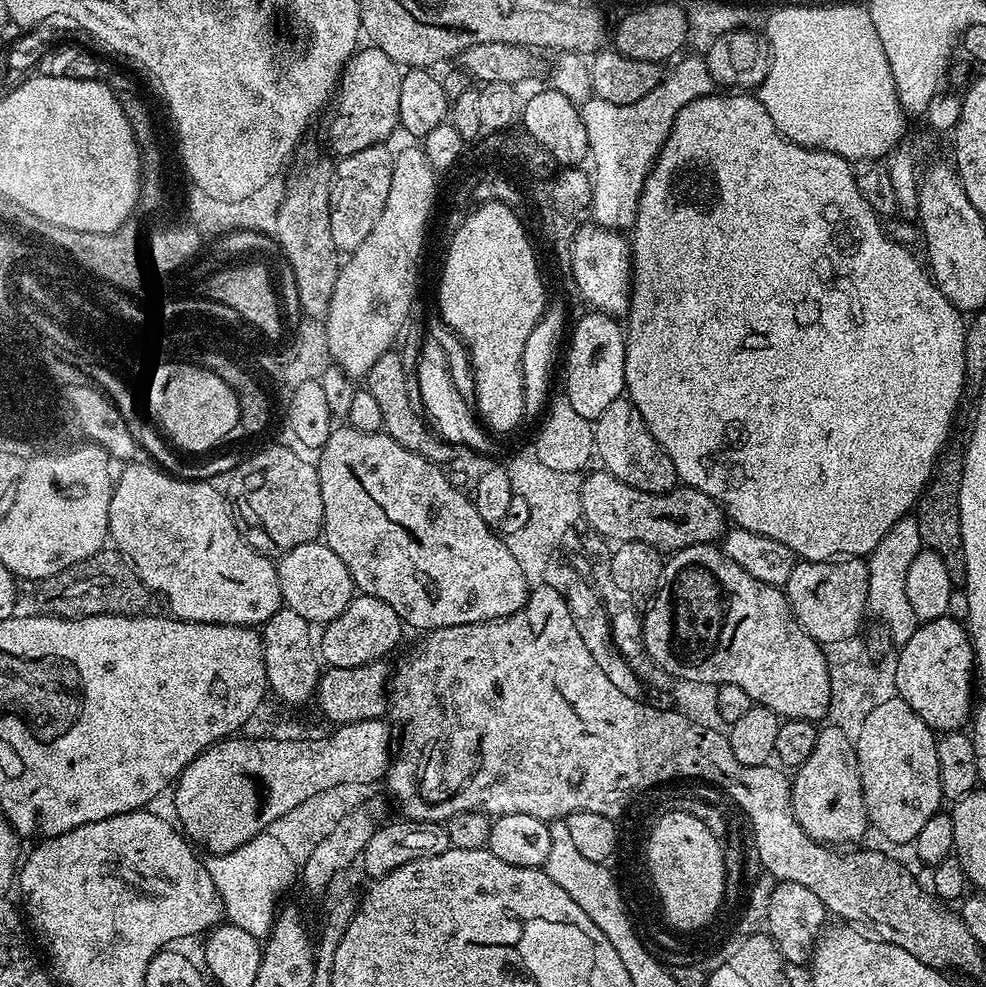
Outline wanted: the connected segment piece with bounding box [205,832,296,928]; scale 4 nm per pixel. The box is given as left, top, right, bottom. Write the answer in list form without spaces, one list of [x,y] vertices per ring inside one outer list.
[[[263,832],[256,835],[250,842],[244,843],[236,851],[216,856],[216,864],[205,861],[207,872],[215,884],[223,900],[225,915],[229,923],[240,928],[240,920],[244,920],[244,912],[252,912],[252,908],[240,908],[252,892],[264,892],[264,888],[272,888],[272,892],[283,893],[286,886],[295,881],[296,866],[293,859],[286,855],[282,839],[274,832]]]

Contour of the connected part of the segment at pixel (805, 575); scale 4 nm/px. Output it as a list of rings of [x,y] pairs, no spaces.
[[[837,558],[835,560],[800,560],[790,570],[790,578],[782,585],[788,605],[802,630],[822,646],[855,637],[860,623],[868,612],[868,561],[864,558]]]

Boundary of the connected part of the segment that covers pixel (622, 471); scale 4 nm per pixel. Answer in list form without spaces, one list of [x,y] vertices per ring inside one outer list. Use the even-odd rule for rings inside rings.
[[[621,398],[610,402],[606,411],[594,421],[592,433],[596,439],[594,452],[598,460],[604,463],[601,464],[603,471],[609,472],[616,480],[626,482],[626,486],[634,486],[634,490],[646,490],[650,494],[662,494],[677,487],[678,477],[674,462],[670,462],[670,454],[666,454],[654,434],[650,434],[642,414],[638,414],[631,400]]]

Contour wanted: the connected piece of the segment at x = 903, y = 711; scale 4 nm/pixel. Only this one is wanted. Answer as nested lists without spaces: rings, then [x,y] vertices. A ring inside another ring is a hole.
[[[894,695],[889,701],[879,703],[878,706],[875,706],[874,710],[867,715],[866,722],[863,723],[862,732],[854,739],[860,781],[862,782],[862,794],[864,795],[866,810],[868,811],[868,823],[875,831],[877,828],[892,844],[911,845],[915,841],[917,834],[922,830],[922,826],[926,826],[926,822],[930,818],[934,818],[934,814],[941,811],[942,805],[945,803],[945,798],[942,794],[942,782],[938,778],[937,739],[937,733],[933,732],[930,726],[926,726],[926,722],[922,722],[922,718],[918,718],[918,714],[914,714],[914,710],[910,710],[910,706],[906,706],[906,702],[897,695]]]

